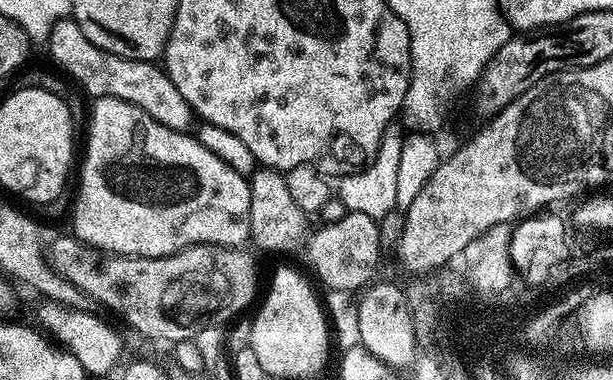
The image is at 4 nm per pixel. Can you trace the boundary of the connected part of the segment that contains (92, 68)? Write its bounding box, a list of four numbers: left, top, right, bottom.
[45,17,197,133]

